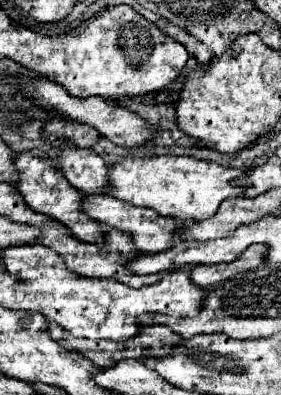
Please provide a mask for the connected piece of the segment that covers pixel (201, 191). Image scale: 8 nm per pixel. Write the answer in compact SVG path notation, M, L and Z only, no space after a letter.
M157 156L157 158L125 158L109 168L107 192L135 206L153 208L159 214L173 216L185 222L201 222L211 218L219 204L227 198L245 196L245 186L233 184L235 178L245 176L245 168L219 166L189 156Z

